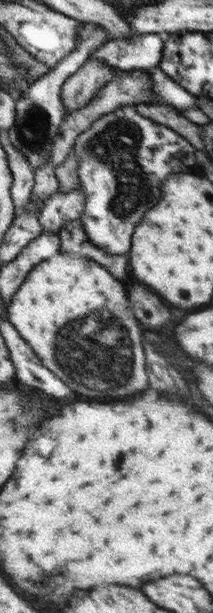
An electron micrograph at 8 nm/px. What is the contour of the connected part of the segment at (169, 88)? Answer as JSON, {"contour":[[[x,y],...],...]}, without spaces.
{"contour":[[[159,67],[151,69],[151,82],[156,96],[160,96],[166,105],[176,109],[196,108],[197,100],[181,84],[173,82]]]}

